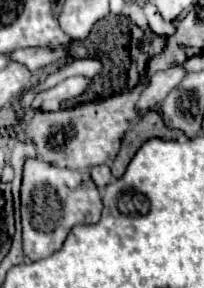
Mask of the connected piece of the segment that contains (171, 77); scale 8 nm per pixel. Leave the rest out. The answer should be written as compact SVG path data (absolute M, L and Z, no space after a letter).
M168 68L168 70L160 70L160 72L154 72L152 78L148 80L146 88L142 90L138 102L136 102L136 112L144 114L148 110L154 110L160 106L160 102L164 100L164 96L176 88L182 78L186 76L186 72L182 68Z

